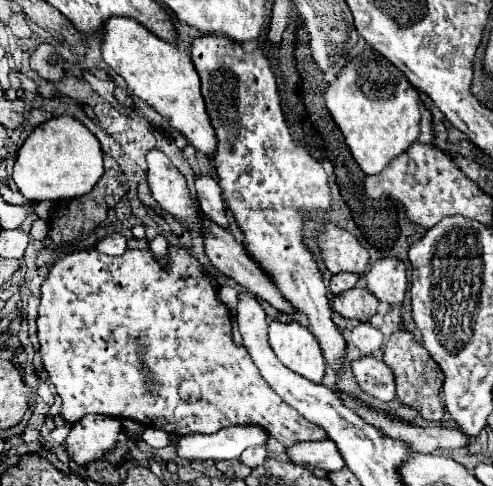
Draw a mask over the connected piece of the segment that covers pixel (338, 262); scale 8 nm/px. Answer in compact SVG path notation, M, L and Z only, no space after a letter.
M328 224L320 236L320 248L324 264L332 274L362 274L370 262L368 250L350 232L340 230L334 224Z

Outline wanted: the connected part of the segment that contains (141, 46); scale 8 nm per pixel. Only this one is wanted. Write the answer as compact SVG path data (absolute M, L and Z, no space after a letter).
M108 18L100 30L100 38L104 62L126 80L130 92L162 114L170 126L182 132L196 150L206 156L212 154L216 148L216 138L212 124L208 122L204 98L200 94L200 76L194 70L190 54L178 44L154 36L132 18Z

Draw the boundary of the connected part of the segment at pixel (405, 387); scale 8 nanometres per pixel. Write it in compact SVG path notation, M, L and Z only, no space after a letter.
M402 330L402 332L396 332L388 340L388 344L384 346L384 362L394 370L396 386L398 386L398 394L396 394L398 400L404 406L414 408L416 412L420 412L426 420L440 422L444 418L444 404L440 400L440 390L442 390L444 374L436 366L436 362L432 362L432 358L428 358L426 352L428 350L424 350L422 344L416 342L410 332Z

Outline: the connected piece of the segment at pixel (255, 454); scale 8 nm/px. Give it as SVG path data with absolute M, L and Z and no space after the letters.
M252 446L252 448L244 450L244 454L240 456L240 462L250 466L250 468L256 468L266 460L266 454L268 454L266 446Z

